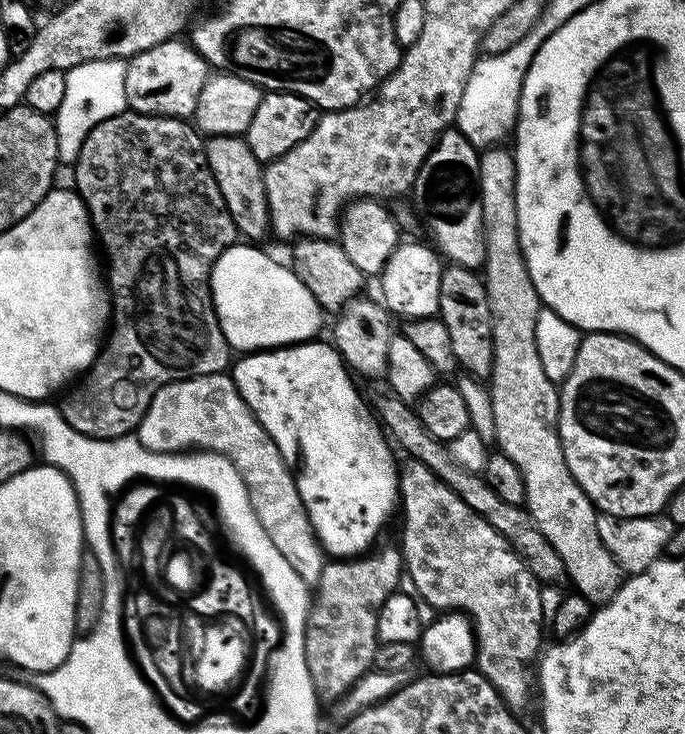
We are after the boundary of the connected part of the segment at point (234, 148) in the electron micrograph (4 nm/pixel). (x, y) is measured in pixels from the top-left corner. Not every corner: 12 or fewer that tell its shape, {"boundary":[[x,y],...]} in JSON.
{"boundary":[[244,136],[207,141],[208,165],[245,241],[269,235],[264,168]]}

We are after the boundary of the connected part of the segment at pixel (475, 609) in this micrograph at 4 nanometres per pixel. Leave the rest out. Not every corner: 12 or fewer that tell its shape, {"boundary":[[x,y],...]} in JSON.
{"boundary":[[422,462],[398,472],[407,579],[530,692],[540,581]]}

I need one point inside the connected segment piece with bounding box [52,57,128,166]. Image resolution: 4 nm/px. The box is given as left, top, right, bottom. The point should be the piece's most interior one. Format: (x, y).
(96, 90)

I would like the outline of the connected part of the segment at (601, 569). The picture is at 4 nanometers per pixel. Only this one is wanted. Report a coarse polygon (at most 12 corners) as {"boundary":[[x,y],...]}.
{"boundary":[[480,152],[499,451],[593,606],[626,576],[570,474],[542,301],[518,234],[516,158]]}

